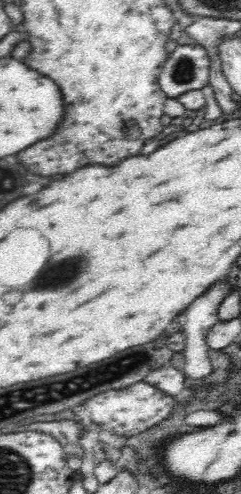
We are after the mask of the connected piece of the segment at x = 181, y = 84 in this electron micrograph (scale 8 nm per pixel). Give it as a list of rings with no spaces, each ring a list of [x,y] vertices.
[[[200,44],[178,45],[165,60],[159,85],[168,98],[208,85],[210,56]]]

